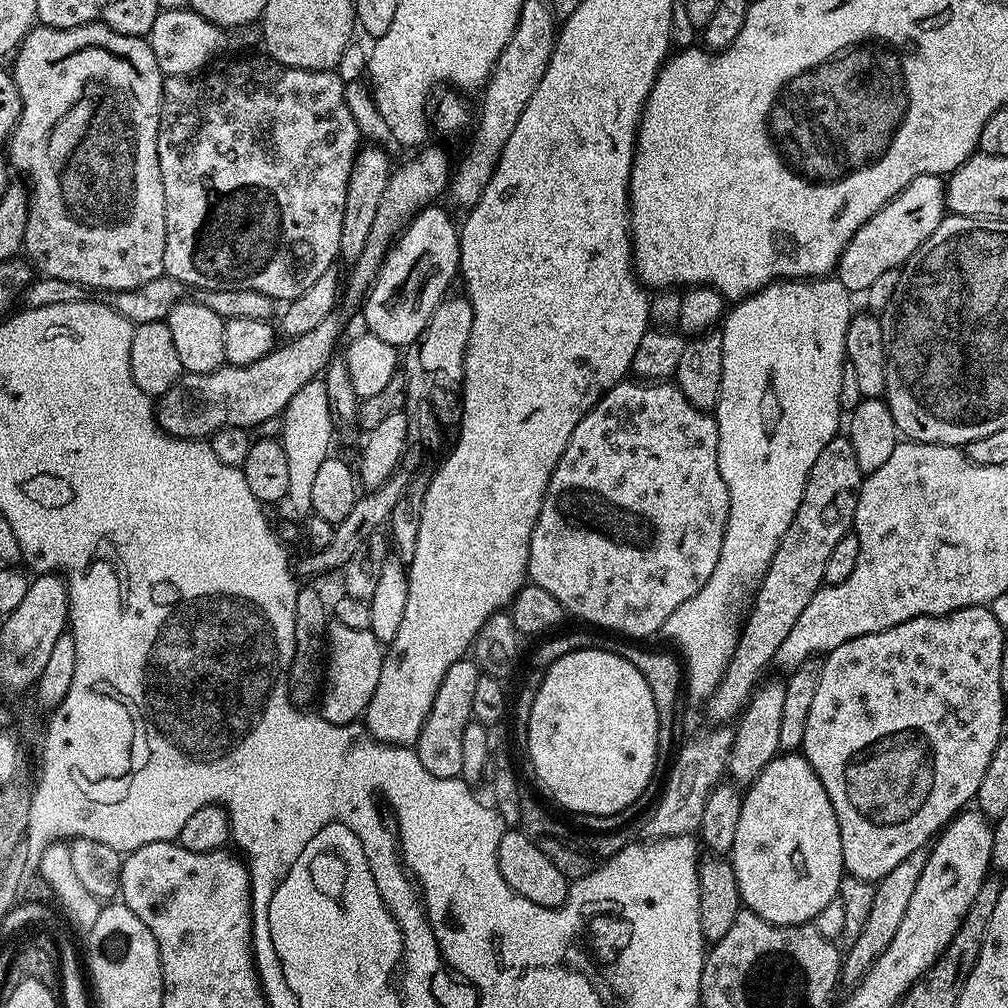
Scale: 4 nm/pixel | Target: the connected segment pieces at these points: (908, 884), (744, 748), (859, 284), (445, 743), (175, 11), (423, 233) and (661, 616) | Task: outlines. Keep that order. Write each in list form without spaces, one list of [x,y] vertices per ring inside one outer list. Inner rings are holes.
[[[924,848],[914,850],[910,858],[898,862],[890,874],[886,874],[875,885],[874,902],[871,903],[870,914],[867,915],[865,928],[858,935],[853,948],[842,956],[842,980],[848,986],[855,986],[864,979],[864,975],[872,969],[873,962],[894,942],[894,934],[898,934],[898,926],[902,926],[902,917],[906,915],[906,906],[910,906],[910,898],[914,894],[914,886],[918,886],[918,878],[922,874],[922,866],[928,857]]]
[[[780,678],[767,680],[765,679],[749,696],[734,724],[726,772],[740,786],[753,784],[760,771],[781,751],[778,733],[782,731],[782,706],[786,699],[786,686]]]
[[[919,176],[905,186],[894,199],[888,200],[850,238],[846,250],[842,250],[835,275],[853,294],[864,294],[877,277],[886,270],[894,270],[907,264],[911,256],[938,230],[946,215],[944,203],[945,181],[938,176]]]
[[[462,658],[446,670],[438,690],[434,694],[434,702],[430,706],[430,714],[418,734],[414,750],[430,770],[438,778],[457,778],[462,770],[462,730],[470,723],[474,706],[474,690],[477,689],[478,678],[482,669],[475,659]]]
[[[181,6],[181,8],[165,7],[159,12],[146,39],[152,45],[154,58],[158,58],[158,66],[165,77],[192,78],[203,73],[209,67],[207,64],[223,50],[224,36],[226,36],[225,29],[220,25],[202,18],[202,14],[192,11],[187,6]]]
[[[421,207],[407,221],[408,229],[395,237],[363,297],[364,324],[368,327],[365,329],[382,338],[382,342],[407,346],[420,339],[426,322],[430,322],[440,301],[449,295],[452,279],[457,279],[460,267],[458,224],[436,207]]]
[[[625,378],[605,392],[604,397],[584,415],[582,422],[574,426],[574,434],[570,434],[570,442],[566,450],[562,450],[552,471],[548,489],[544,491],[544,501],[528,543],[526,573],[531,583],[542,586],[542,590],[558,598],[569,617],[577,616],[588,623],[585,625],[595,626],[600,630],[609,628],[612,634],[619,634],[624,638],[640,638],[636,636],[659,633],[666,618],[670,618],[670,614],[674,614],[674,610],[678,610],[682,602],[694,598],[694,594],[702,590],[702,586],[712,577],[718,566],[730,514],[730,490],[722,478],[722,470],[718,464],[718,426],[715,415],[694,406],[675,382],[641,382],[639,379],[632,379],[636,378]]]

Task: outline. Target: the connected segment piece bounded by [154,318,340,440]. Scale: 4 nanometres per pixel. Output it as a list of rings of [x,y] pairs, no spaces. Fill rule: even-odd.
[[[335,319],[322,321],[316,329],[302,334],[291,342],[275,347],[268,355],[263,356],[253,364],[229,364],[216,368],[213,372],[190,372],[181,375],[180,380],[166,394],[162,394],[154,404],[154,415],[157,425],[169,436],[180,440],[204,440],[211,438],[223,428],[242,428],[252,430],[255,424],[264,424],[274,416],[279,417],[284,412],[294,394],[301,390],[311,380],[317,379],[337,355],[336,335],[340,328]]]

